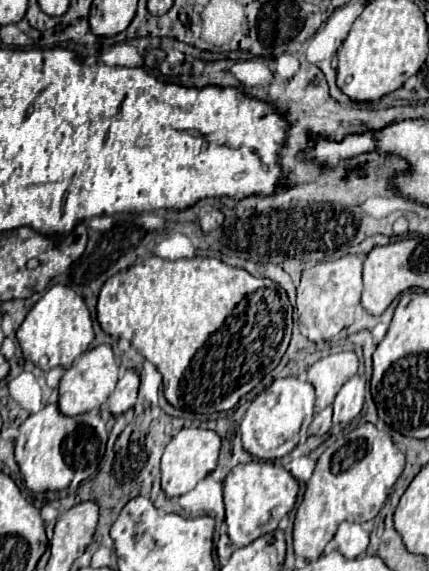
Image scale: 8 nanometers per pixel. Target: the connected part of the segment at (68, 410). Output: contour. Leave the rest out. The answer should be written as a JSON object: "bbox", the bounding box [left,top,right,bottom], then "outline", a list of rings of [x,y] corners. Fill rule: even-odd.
{"bbox":[58,344,118,416],"outline":[[[100,344],[88,352],[84,352],[62,376],[60,380],[60,400],[58,408],[66,416],[78,416],[90,412],[92,408],[100,408],[108,396],[112,394],[118,382],[118,362],[114,358],[110,344]]]}

